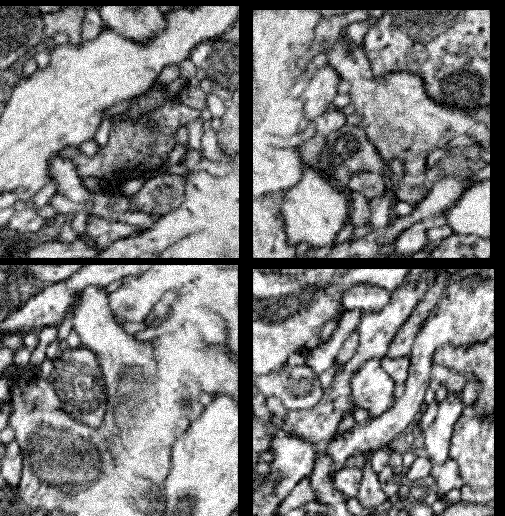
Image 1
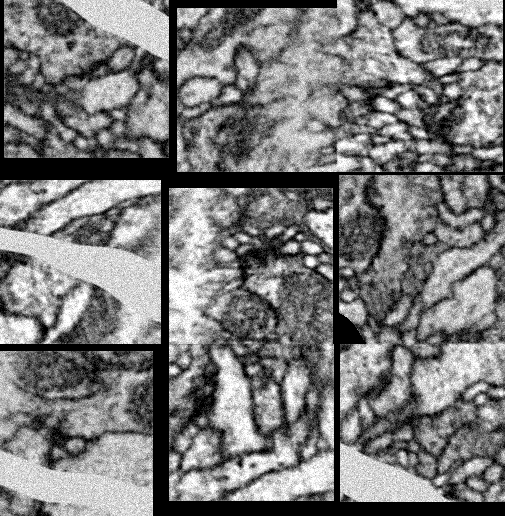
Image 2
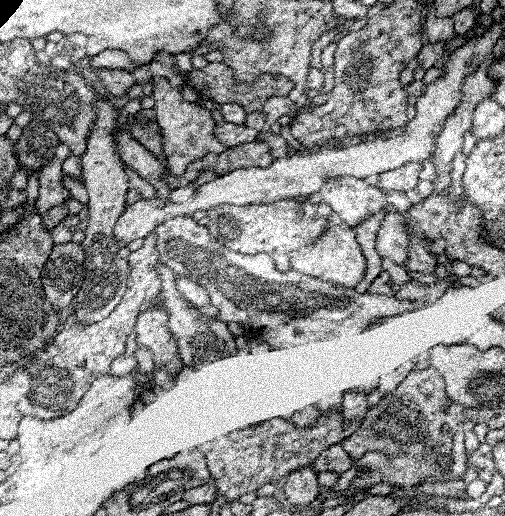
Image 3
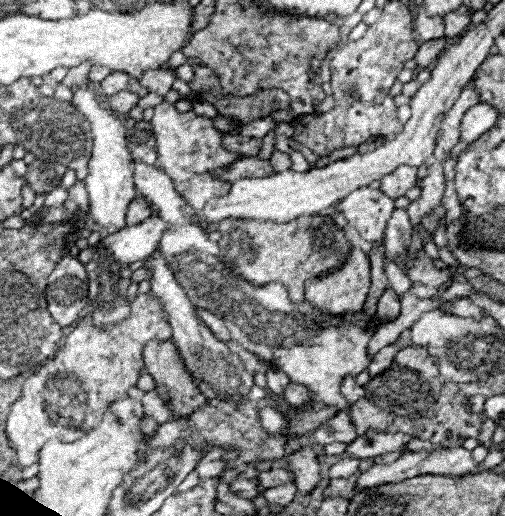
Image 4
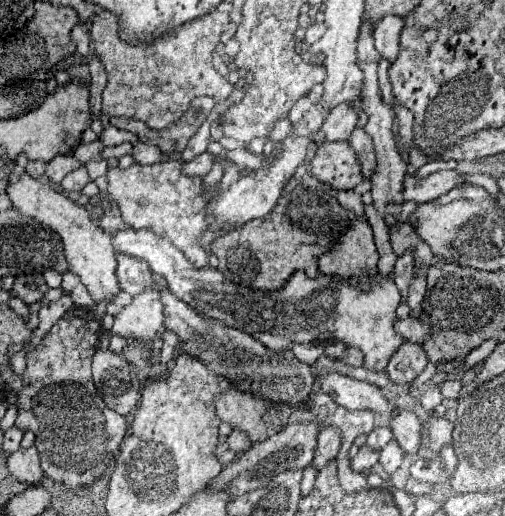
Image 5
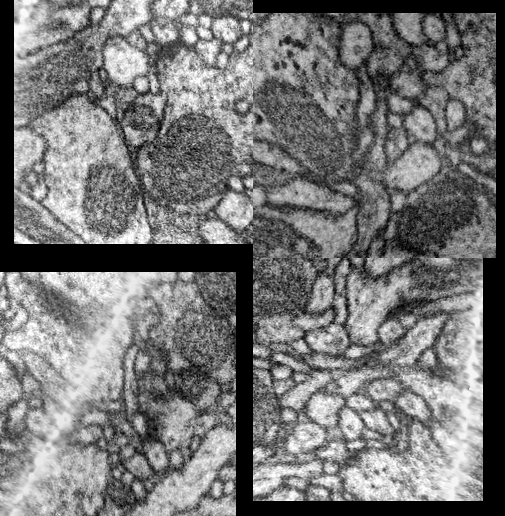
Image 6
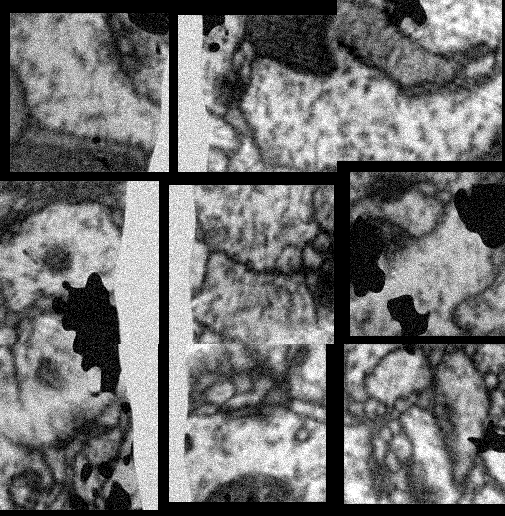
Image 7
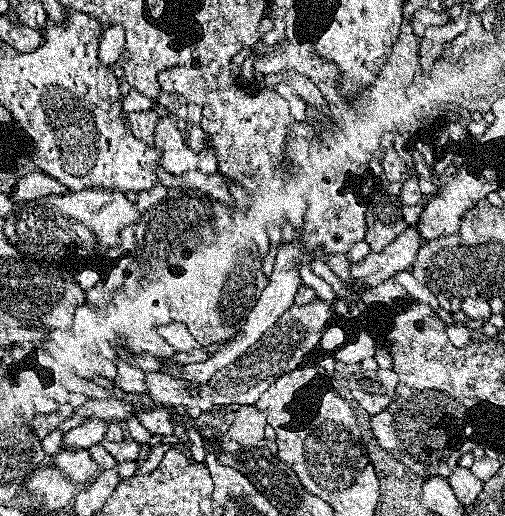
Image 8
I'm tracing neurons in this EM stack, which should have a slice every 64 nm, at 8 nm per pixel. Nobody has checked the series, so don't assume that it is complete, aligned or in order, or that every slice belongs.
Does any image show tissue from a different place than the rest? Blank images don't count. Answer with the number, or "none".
7

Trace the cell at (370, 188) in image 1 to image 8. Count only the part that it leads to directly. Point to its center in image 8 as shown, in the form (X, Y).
(142, 126)

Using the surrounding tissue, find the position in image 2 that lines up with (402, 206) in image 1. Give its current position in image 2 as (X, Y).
(485, 226)

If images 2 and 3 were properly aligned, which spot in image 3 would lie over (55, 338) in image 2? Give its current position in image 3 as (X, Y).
(291, 278)

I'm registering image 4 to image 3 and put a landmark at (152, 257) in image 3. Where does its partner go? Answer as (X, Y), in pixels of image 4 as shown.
(160, 276)

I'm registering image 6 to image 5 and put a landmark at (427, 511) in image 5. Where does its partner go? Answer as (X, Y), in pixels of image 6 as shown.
(311, 472)

